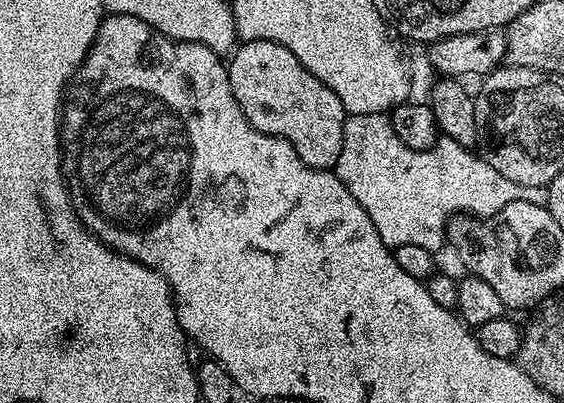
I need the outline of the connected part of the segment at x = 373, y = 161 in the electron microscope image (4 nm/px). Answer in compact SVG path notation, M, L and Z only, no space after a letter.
M387 114L348 115L334 174L350 189L354 201L366 209L366 217L374 221L378 237L388 247L422 245L422 249L436 253L444 243L448 218L459 211L489 217L511 202L545 202L545 188L518 185L510 177L502 177L483 154L476 153L443 137L429 151L415 151L398 141Z

